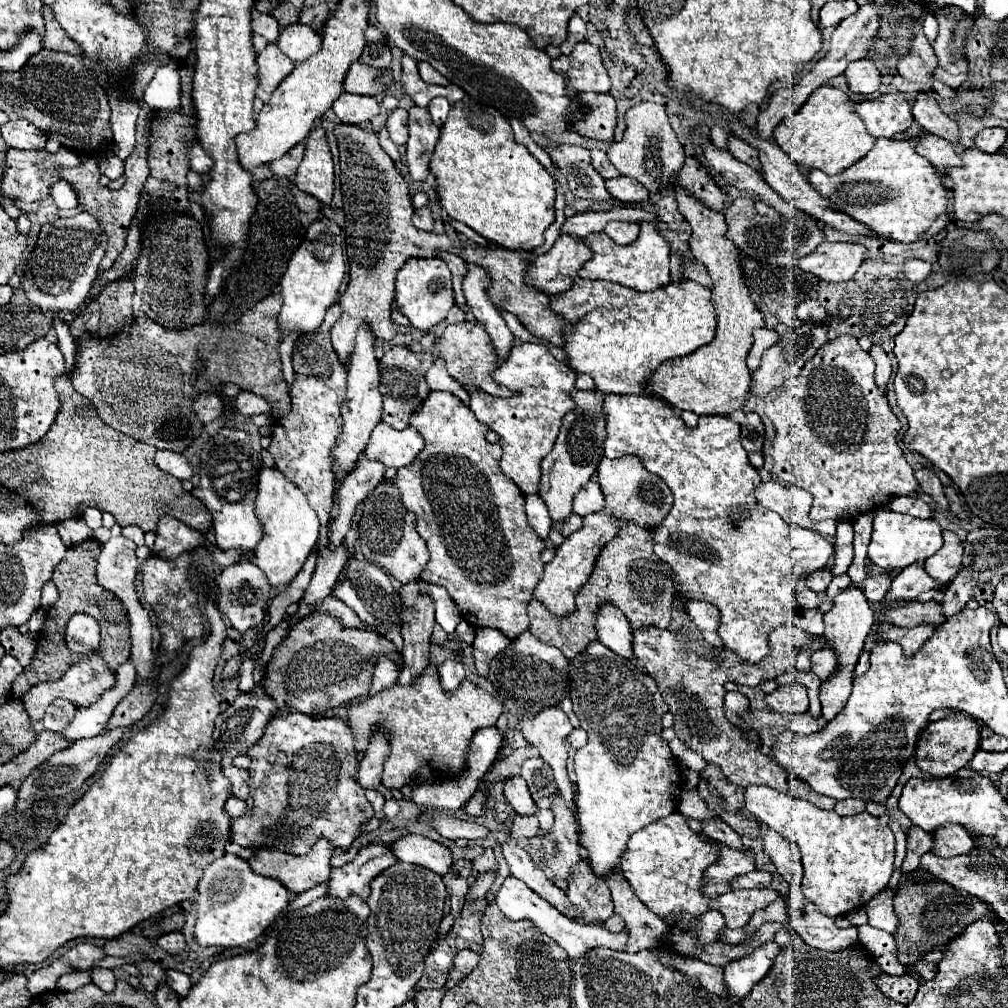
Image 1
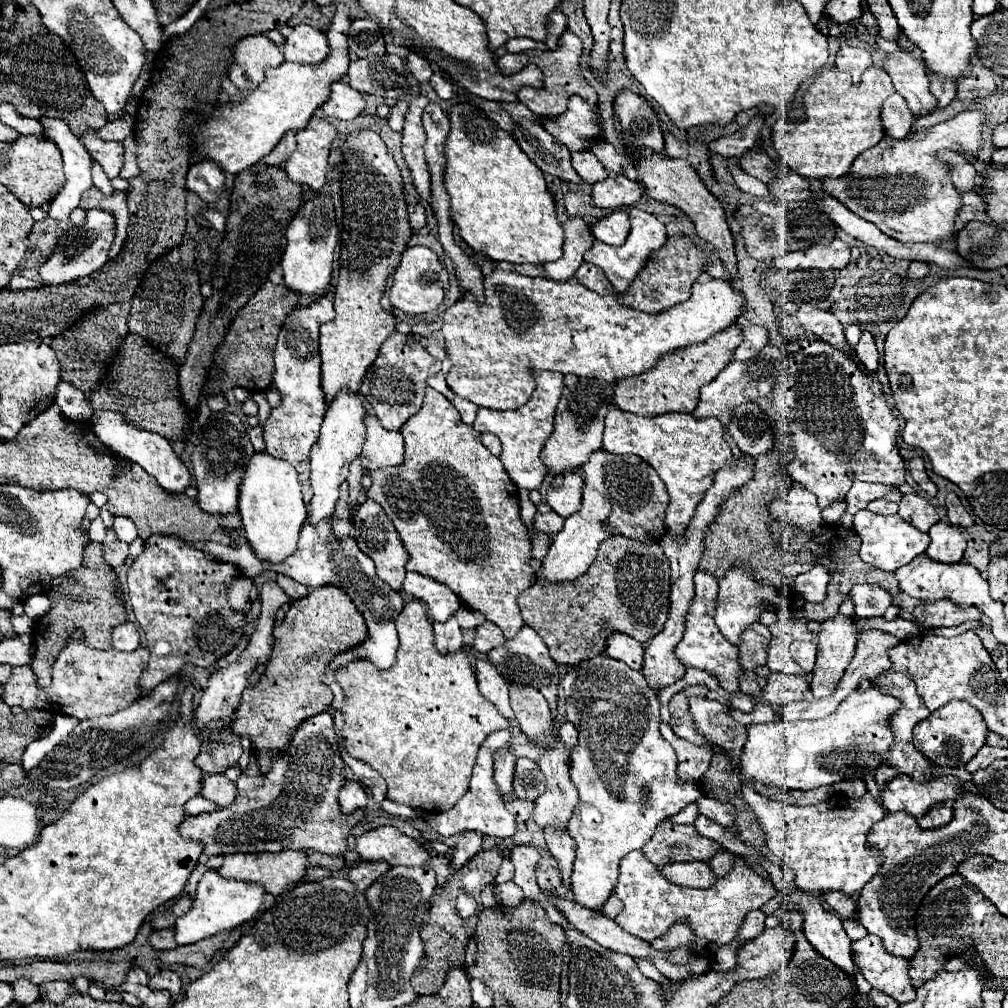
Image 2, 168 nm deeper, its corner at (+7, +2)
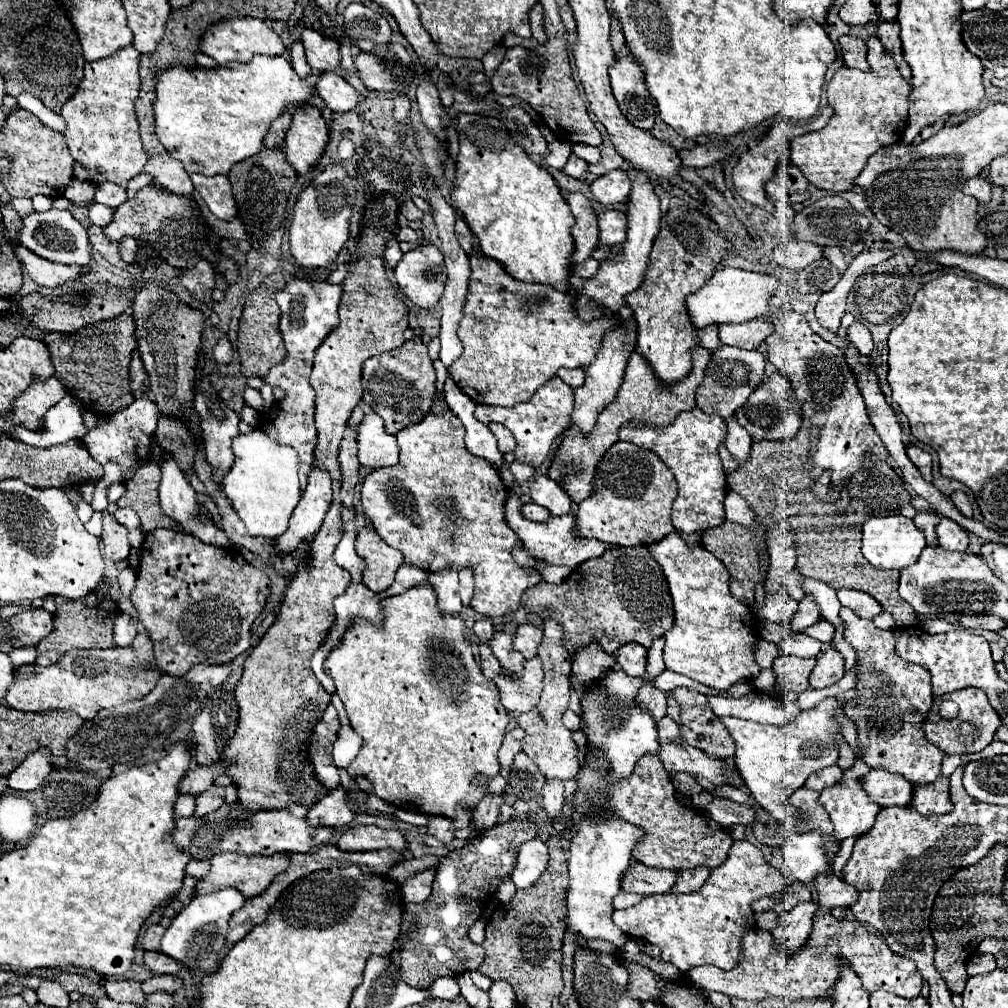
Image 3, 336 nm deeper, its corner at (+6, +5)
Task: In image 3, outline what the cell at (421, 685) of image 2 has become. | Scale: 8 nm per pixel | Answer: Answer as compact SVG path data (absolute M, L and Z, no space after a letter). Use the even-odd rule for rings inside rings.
M430 584L414 586L414 588L406 590L404 594L386 598L386 600L380 602L380 606L382 606L382 616L384 616L382 628L376 628L368 620L356 616L352 620L350 628L346 628L346 632L340 638L338 646L330 652L330 656L324 662L324 670L336 682L336 694L344 702L344 708L348 712L348 718L350 718L350 724L352 724L354 732L360 734L362 740L364 740L358 756L346 768L346 772L350 776L368 778L372 782L372 786L374 786L374 794L378 798L382 798L384 802L396 806L396 808L422 812L422 814L428 814L428 816L446 816L446 818L454 818L456 816L456 806L468 806L468 810L474 812L474 808L478 806L480 798L484 796L484 794L480 794L480 790L476 790L474 778L476 778L476 774L480 774L484 778L494 778L500 772L498 750L502 746L502 738L504 738L506 728L510 724L510 716L508 716L506 708L500 704L496 684L492 680L484 678L480 666L476 664L474 654L472 654L472 646L470 646L470 630L466 628L464 620L460 618L460 614L440 614L438 602L436 602L436 590L432 590Z

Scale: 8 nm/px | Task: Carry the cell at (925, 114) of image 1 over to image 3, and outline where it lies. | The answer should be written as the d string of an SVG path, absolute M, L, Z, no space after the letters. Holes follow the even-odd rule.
M880 22L878 24L878 38L886 46L886 50L894 56L894 60L900 66L900 72L906 80L910 80L910 66L902 56L902 44L900 44L900 24L898 22Z

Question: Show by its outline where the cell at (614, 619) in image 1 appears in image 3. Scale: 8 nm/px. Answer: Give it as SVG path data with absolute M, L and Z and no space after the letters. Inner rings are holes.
M630 642L630 644L620 646L614 652L614 658L616 658L618 668L624 670L628 676L642 678L646 674L646 652L648 650L644 646L638 646L638 644Z

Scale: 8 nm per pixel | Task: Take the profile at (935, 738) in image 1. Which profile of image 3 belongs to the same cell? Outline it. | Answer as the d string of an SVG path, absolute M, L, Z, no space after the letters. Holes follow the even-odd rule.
M962 688L962 690L956 690L952 694L946 694L944 698L954 700L960 706L958 716L954 720L942 718L938 714L938 706L940 706L942 698L934 698L932 710L930 710L930 714L928 714L926 722L924 722L926 738L934 746L942 748L946 754L970 754L970 752L980 752L982 748L986 748L994 740L994 734L996 734L998 726L1002 724L1000 716L996 714L996 710L988 702L988 696L980 688Z

